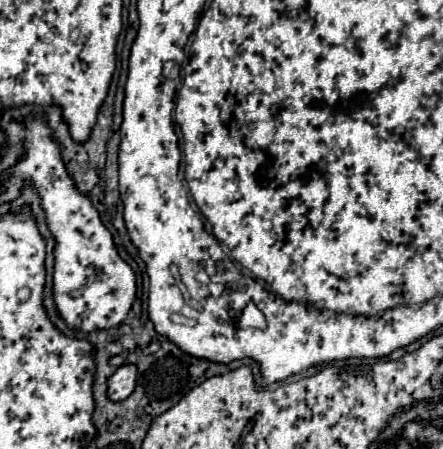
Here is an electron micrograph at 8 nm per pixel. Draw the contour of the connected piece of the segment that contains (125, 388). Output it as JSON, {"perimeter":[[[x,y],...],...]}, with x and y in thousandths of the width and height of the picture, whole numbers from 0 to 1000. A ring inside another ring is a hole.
{"perimeter":[[[278,813],[269,817],[255,840],[242,849],[242,884],[251,893],[278,893],[287,889],[309,853],[309,817],[305,813]]]}

